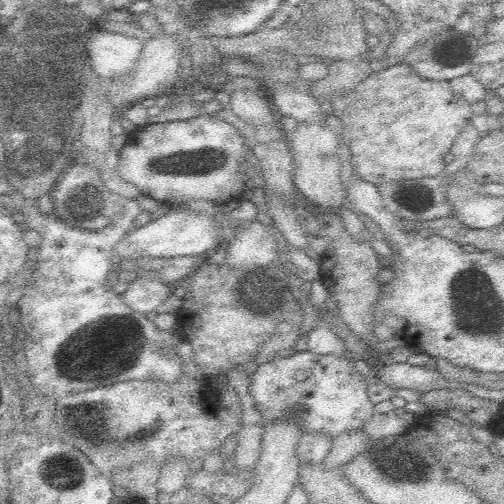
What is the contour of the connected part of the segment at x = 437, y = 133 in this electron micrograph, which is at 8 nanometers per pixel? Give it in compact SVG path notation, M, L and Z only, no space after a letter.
M402 62L371 72L354 88L334 93L328 101L342 124L342 140L352 150L351 168L370 184L443 174L450 146L466 124L476 121L477 113L453 92L450 80L424 80Z

